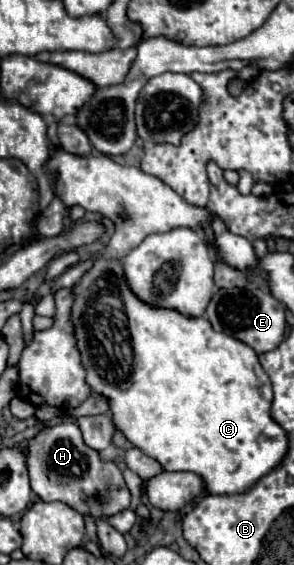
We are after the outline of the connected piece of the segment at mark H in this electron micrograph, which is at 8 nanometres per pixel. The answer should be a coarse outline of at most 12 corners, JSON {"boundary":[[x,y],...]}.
{"boundary":[[75,421],[27,447],[31,489],[93,519],[129,509],[115,461]]}

